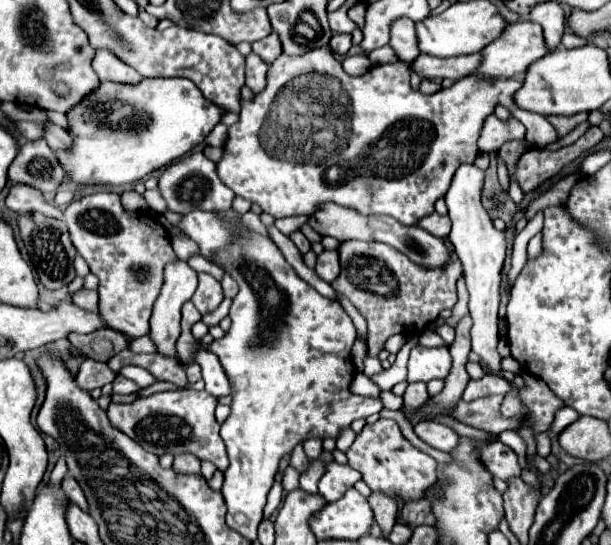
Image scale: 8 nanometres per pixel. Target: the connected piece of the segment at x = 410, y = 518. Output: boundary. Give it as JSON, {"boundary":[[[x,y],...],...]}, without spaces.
{"boundary":[[[429,491],[425,493],[423,499],[415,501],[415,503],[407,503],[403,509],[401,509],[401,517],[405,521],[407,527],[415,529],[419,525],[433,525],[435,523],[435,517],[431,515],[431,507],[429,507]]]}

